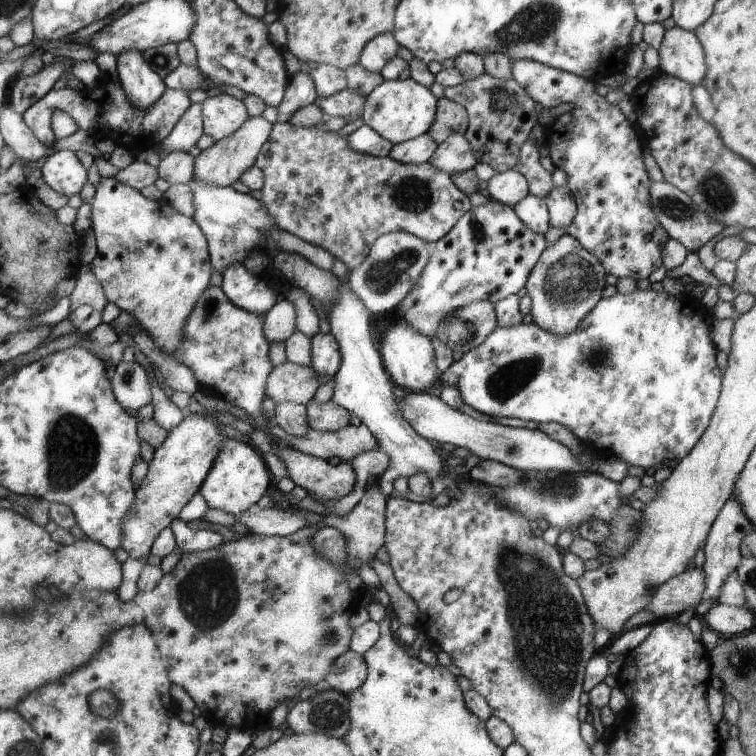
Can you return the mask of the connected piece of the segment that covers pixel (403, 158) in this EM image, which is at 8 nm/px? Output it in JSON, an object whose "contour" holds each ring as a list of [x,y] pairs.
{"contour":[[[426,131],[416,138],[393,145],[389,157],[404,164],[422,164],[431,161],[439,143]]]}

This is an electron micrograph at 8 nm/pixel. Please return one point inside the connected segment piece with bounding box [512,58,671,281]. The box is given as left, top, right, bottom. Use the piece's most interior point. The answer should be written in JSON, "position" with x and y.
{"position":[593,143]}

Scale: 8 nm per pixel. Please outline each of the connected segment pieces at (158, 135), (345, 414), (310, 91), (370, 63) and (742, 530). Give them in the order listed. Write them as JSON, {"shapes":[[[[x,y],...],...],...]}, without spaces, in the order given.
{"shapes":[[[[101,73],[96,86],[85,87],[84,90],[74,90],[66,86],[63,89],[53,88],[44,96],[32,104],[23,114],[24,122],[32,129],[34,136],[50,147],[55,139],[52,132],[52,114],[56,110],[68,113],[80,130],[86,130],[96,139],[110,138],[116,145],[126,144],[126,147],[140,146],[140,144],[150,144],[150,140],[156,138],[156,142],[161,143],[174,128],[180,116],[190,108],[192,91],[182,91],[166,89],[162,96],[154,100],[154,104],[148,110],[138,110],[134,108],[134,102],[130,102],[129,95],[120,82],[107,78],[105,73]]],[[[332,399],[328,402],[306,403],[306,414],[308,416],[308,426],[322,432],[334,432],[350,425],[349,410],[334,404]]],[[[305,67],[298,74],[289,76],[283,98],[276,106],[278,122],[289,122],[288,118],[296,110],[314,103],[317,96],[318,92],[316,92],[316,86],[314,86],[314,80],[310,76],[309,69]]],[[[393,33],[379,34],[362,50],[358,64],[370,72],[380,72],[382,67],[398,54],[399,47]]],[[[729,499],[718,513],[717,520],[713,522],[709,538],[706,538],[705,544],[705,563],[702,567],[706,575],[706,589],[702,594],[702,602],[709,601],[710,608],[718,606],[718,596],[722,594],[722,586],[726,584],[726,578],[730,572],[737,570],[741,562],[741,542],[745,540],[746,534],[754,530],[753,522],[744,514],[742,506],[738,500]]]]}

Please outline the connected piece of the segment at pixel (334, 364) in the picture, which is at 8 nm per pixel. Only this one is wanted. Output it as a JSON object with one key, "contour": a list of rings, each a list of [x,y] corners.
{"contour":[[[318,331],[311,338],[312,368],[318,376],[334,376],[341,369],[341,344],[332,333]]]}

